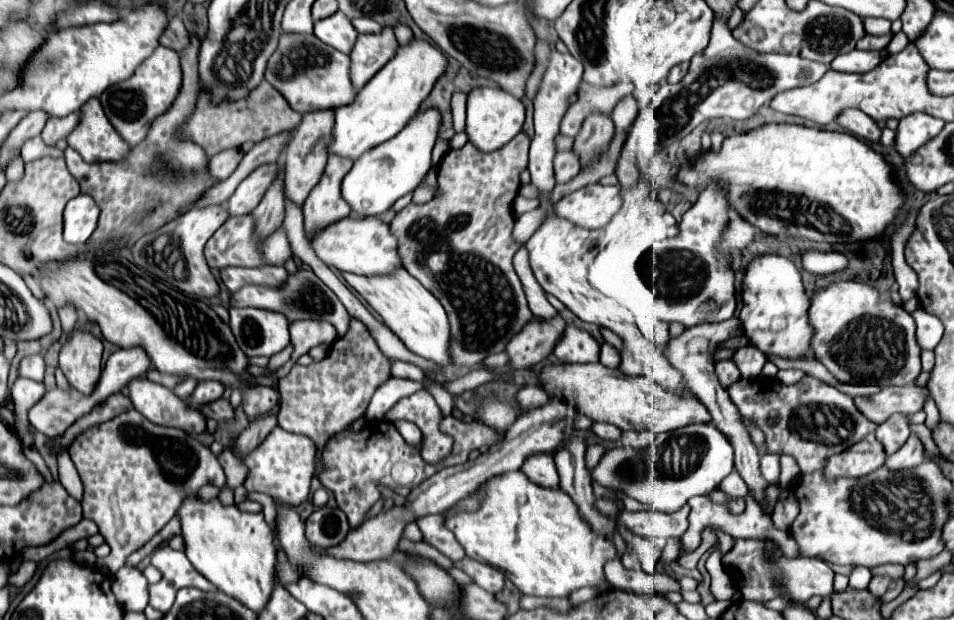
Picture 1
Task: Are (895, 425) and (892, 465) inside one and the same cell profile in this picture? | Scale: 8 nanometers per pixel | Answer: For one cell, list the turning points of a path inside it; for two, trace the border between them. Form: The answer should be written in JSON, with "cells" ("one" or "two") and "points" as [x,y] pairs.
{"cells":"two","points":[[886,456],[892,455],[895,451],[898,451],[907,442],[907,439],[910,437],[910,434],[912,432]]}

